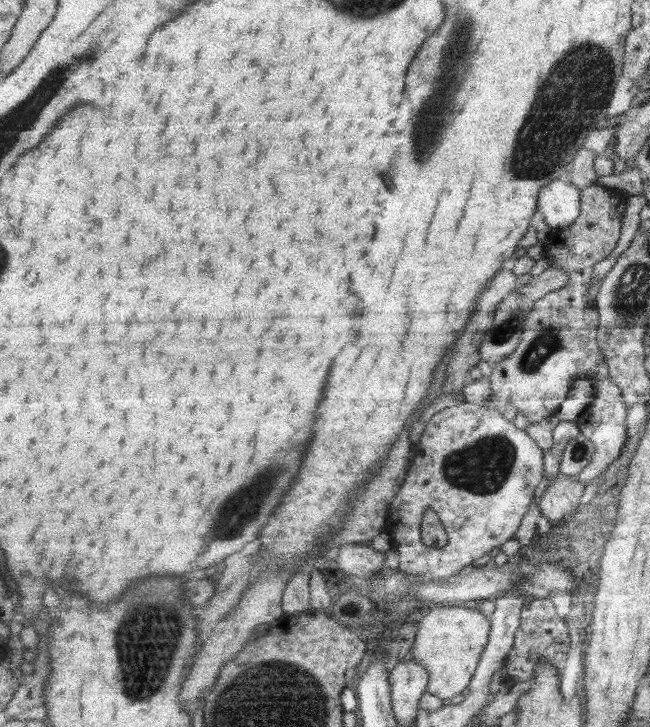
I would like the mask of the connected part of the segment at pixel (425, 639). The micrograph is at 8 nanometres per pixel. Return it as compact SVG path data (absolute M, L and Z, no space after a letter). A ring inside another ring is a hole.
M441 604L430 606L418 625L419 633L411 656L428 669L431 676L428 691L443 700L466 694L491 642L492 619L489 620L488 616L476 609L464 608L462 604Z

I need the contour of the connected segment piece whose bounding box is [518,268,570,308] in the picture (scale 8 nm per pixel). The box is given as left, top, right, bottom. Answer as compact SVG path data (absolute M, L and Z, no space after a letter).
M549 268L540 275L533 277L530 283L526 285L520 283L518 291L527 298L527 306L534 308L539 300L555 290L568 287L568 283L570 283L568 272L564 272L560 268Z

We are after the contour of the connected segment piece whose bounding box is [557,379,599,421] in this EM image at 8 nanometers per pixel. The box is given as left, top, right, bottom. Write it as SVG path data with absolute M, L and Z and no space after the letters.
M590 379L577 380L571 386L570 394L557 415L563 421L577 421L578 417L590 408L598 395L598 388L594 381Z

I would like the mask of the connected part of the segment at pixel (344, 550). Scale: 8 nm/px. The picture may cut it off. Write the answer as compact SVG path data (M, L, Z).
M348 543L340 548L337 562L350 577L374 580L376 573L387 569L387 554L368 544Z

